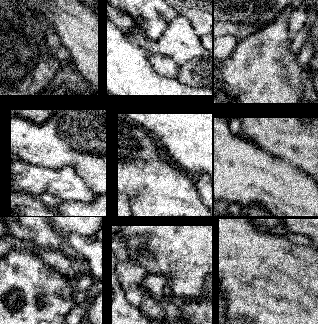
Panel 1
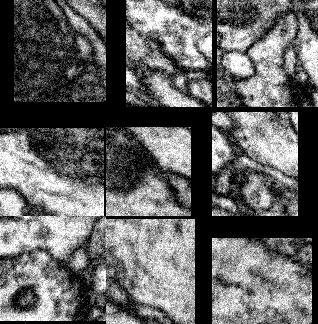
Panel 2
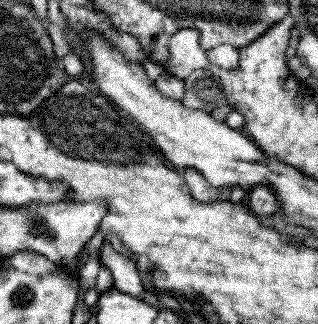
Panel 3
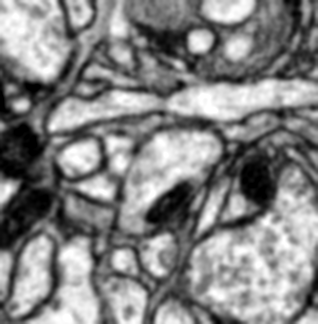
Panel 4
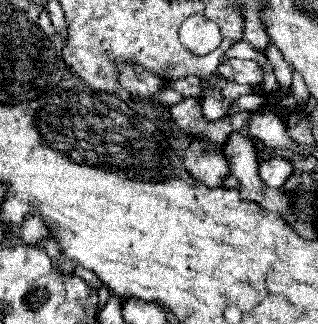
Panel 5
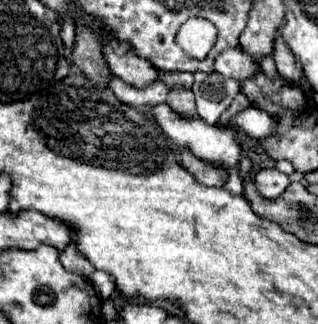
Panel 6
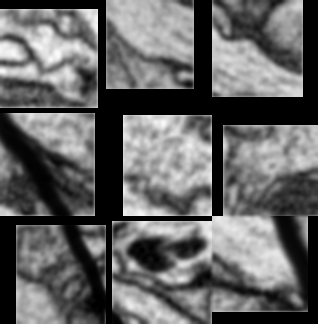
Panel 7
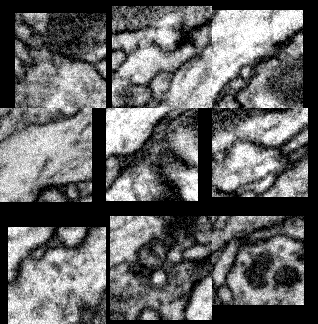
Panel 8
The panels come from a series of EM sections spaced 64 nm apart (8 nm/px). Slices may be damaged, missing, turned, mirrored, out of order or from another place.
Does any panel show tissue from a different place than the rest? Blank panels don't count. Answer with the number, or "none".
4

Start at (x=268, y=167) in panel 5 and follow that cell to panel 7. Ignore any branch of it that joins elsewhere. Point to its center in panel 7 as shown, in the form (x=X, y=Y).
(x=205, y=208)

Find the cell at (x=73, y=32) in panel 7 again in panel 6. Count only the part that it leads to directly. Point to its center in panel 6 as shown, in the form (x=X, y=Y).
(x=182, y=100)

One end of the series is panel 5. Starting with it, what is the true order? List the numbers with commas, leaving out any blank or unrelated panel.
5, 6, 2, 3, 1, 8, 7

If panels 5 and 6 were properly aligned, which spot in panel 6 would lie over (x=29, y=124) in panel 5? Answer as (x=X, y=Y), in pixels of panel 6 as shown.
(x=25, y=120)

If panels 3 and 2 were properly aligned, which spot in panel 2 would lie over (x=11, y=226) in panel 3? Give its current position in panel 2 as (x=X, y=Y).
(x=18, y=227)

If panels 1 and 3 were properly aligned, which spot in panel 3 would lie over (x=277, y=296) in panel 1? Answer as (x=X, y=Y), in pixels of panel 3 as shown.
(x=268, y=297)

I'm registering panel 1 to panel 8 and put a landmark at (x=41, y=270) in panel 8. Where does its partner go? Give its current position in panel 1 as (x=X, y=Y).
(x=291, y=260)

